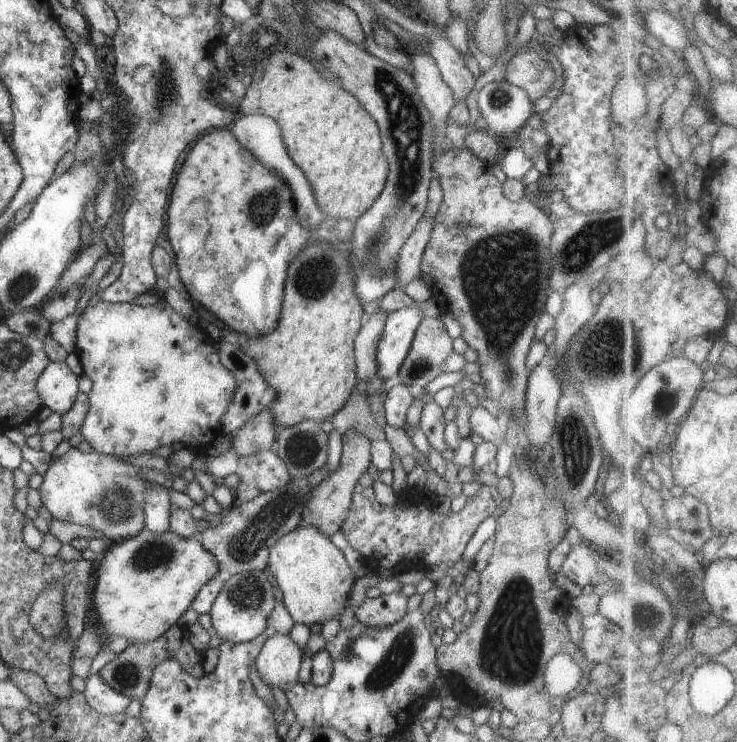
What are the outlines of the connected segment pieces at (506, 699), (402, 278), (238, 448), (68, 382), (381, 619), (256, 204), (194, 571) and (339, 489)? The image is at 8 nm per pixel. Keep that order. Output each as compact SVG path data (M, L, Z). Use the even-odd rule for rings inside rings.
M522 460L512 464L507 477L514 484L514 488L509 507L497 519L493 553L484 570L480 572L477 593L480 605L473 614L470 626L463 628L453 644L437 647L437 665L440 677L449 687L452 696L472 710L495 705L496 699L500 698L498 707L510 710L520 722L534 719L550 724L549 722L560 722L562 701L560 697L552 697L545 692L544 670L547 662L556 654L571 653L584 670L594 668L595 664L588 662L580 647L570 640L566 615L572 607L571 599L556 585L555 575L548 567L550 552L565 540L564 536L570 527L563 502L546 490L546 484L538 476L538 472L532 466L526 466Z
M424 216L420 222L416 224L412 236L406 240L406 244L400 250L398 260L396 262L396 282L395 289L405 290L406 286L418 276L421 276L421 260L426 244L430 240L430 232L432 232L432 222L435 216Z
M266 409L250 418L234 433L230 443L230 450L234 450L238 456L252 456L258 452L275 447L278 434L274 416Z
M50 361L36 384L43 406L60 415L68 412L80 392L78 380L65 362Z
M401 590L391 594L382 593L378 598L365 598L355 607L355 617L368 628L386 628L400 622L406 610L408 599Z
M213 129L209 134L197 140L184 158L184 164L180 166L176 178L176 184L174 184L172 196L170 196L170 204L168 204L166 236L167 241L172 246L174 258L176 258L180 280L189 292L191 300L208 310L217 321L234 333L244 334L248 338L260 338L260 336L270 334L278 326L282 300L285 295L284 287L287 281L288 266L290 266L292 259L304 250L304 246L310 242L310 238L314 234L308 228L304 228L300 222L296 222L296 206L294 206L292 190L288 190L288 184L274 170L270 170L262 162L256 162L256 158L252 158L252 154L248 150L244 150L244 146L234 138L230 131L225 129Z
M145 528L142 529L142 532L137 534L135 537L124 539L118 543L109 544L104 555L99 557L100 565L96 575L96 585L94 586L92 598L94 612L98 615L98 622L104 626L106 642L110 641L112 638L119 637L126 638L129 644L146 644L147 642L154 642L156 638L160 638L162 634L172 628L172 625L178 622L180 616L189 609L190 604L192 604L192 601L196 598L198 590L200 590L208 580L212 580L212 578L214 578L214 576L216 576L220 571L220 564L218 564L219 560L216 560L216 556L214 556L214 554L210 554L208 550L204 550L204 546L200 544L198 539L180 538L180 536L176 536L176 534L172 534L170 531L164 532L164 534L152 534L152 532Z
M350 430L341 437L342 453L339 468L334 470L328 479L323 479L316 488L312 489L310 500L304 502L304 510L302 510L302 518L300 518L300 526L310 526L310 528L316 526L318 530L324 532L324 536L329 537L340 531L340 526L346 520L348 510L350 510L354 486L371 463L370 440L364 434Z

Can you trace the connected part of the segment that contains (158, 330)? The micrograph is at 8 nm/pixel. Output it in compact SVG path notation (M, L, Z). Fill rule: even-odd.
M165 298L152 306L104 300L91 306L83 302L77 315L74 353L80 359L84 375L92 380L89 408L80 433L94 451L128 459L182 442L184 447L203 453L223 435L222 416L236 392L236 378L222 366L216 342L204 330L192 326Z

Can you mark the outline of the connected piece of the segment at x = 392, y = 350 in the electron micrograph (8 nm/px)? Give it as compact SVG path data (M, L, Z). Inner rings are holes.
M413 305L388 314L376 352L376 362L377 376L389 385L397 381L398 371L410 350L416 328L424 317L422 308Z

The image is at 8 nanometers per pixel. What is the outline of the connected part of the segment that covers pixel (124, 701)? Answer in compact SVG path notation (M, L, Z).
M98 673L85 679L85 685L83 695L87 703L104 716L116 716L116 714L124 713L128 704L133 700L126 694L120 694L108 686Z

